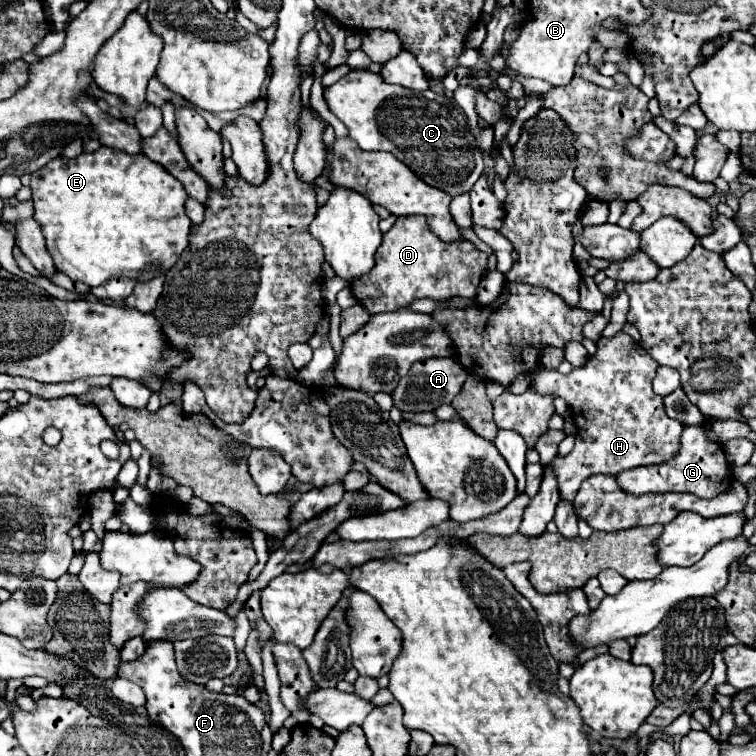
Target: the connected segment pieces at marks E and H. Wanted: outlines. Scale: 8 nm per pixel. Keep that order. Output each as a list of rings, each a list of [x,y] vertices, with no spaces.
[[[100,147],[98,151],[82,153],[76,159],[60,157],[32,173],[30,189],[36,209],[34,217],[42,225],[54,265],[72,281],[82,281],[90,287],[98,287],[114,275],[150,281],[152,277],[166,273],[188,247],[192,225],[184,211],[188,193],[176,177],[144,155],[128,155],[126,151],[112,147]]]
[[[618,331],[614,337],[602,337],[598,341],[596,353],[586,361],[586,365],[576,367],[572,373],[562,375],[558,371],[544,369],[540,375],[534,377],[534,387],[540,395],[562,397],[570,405],[576,427],[578,427],[574,449],[564,457],[558,455],[548,465],[552,467],[552,473],[556,475],[560,499],[572,501],[576,491],[580,489],[580,483],[594,473],[618,475],[624,469],[664,463],[678,453],[682,423],[670,419],[664,413],[662,397],[652,391],[652,379],[656,377],[656,369],[658,369],[658,363],[630,335],[626,335],[624,331]]]

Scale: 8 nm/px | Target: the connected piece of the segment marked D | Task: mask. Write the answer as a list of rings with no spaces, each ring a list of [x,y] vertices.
[[[406,215],[398,217],[394,227],[384,233],[374,269],[352,285],[352,293],[372,315],[408,307],[424,297],[434,301],[446,301],[456,295],[474,297],[476,283],[486,275],[486,267],[488,255],[468,241],[444,243],[428,229],[424,215]]]

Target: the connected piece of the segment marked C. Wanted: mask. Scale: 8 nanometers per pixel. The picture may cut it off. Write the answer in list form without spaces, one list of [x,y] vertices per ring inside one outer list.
[[[350,71],[338,83],[324,89],[324,99],[330,111],[348,127],[350,137],[360,145],[360,149],[392,153],[396,159],[406,163],[424,183],[438,187],[452,197],[468,193],[484,171],[484,157],[476,145],[474,135],[468,129],[466,115],[444,93],[434,93],[434,91],[416,93],[386,83],[378,73]]]

